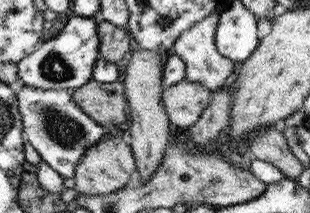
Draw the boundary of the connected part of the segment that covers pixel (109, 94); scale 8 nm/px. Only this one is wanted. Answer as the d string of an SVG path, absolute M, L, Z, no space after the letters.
M91 80L71 92L77 106L95 122L117 128L129 122L123 82L101 83Z

